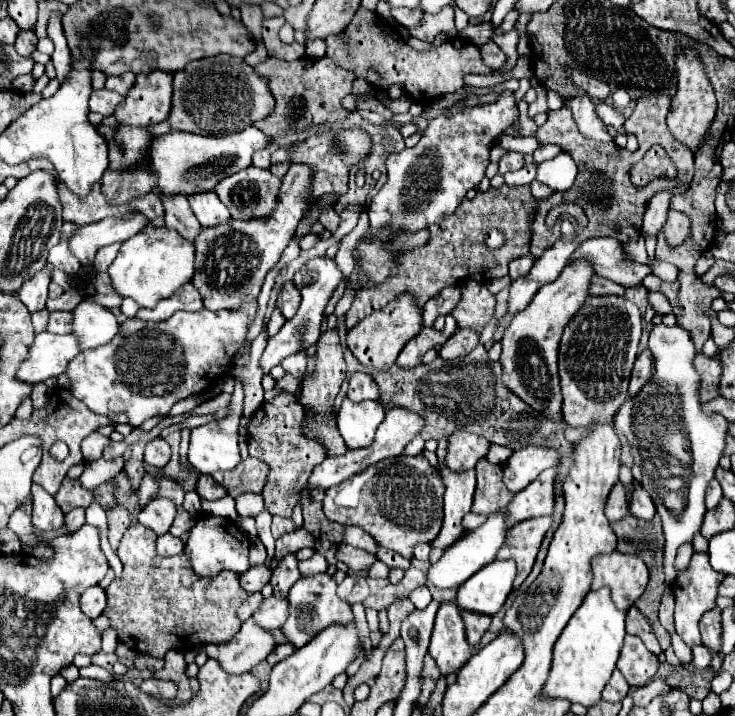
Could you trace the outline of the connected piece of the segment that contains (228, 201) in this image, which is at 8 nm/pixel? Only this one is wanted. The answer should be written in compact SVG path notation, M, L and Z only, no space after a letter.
M249 166L227 176L215 186L219 200L229 208L233 220L257 220L277 210L281 178L269 170Z

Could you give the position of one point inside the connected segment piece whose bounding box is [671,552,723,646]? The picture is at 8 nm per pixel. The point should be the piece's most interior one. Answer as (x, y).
(695, 590)

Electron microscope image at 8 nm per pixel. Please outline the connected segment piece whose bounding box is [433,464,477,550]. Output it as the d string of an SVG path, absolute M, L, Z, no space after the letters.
M445 464L441 466L441 480L445 484L445 502L443 502L443 528L433 540L433 546L445 550L465 532L461 526L463 516L471 510L473 492L475 492L475 470L453 472Z

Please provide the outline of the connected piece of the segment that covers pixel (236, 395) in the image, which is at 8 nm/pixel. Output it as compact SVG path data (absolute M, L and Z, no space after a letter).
M235 380L235 390L233 390L233 410L227 418L219 420L219 422L209 422L209 424L203 424L199 428L193 428L191 430L191 442L189 442L189 462L201 472L201 474L213 474L213 472L225 472L225 470L233 470L241 458L239 458L239 446L237 446L237 440L239 440L239 434L237 434L237 428L239 428L239 418L241 418L241 412L243 412L243 384L241 380Z

